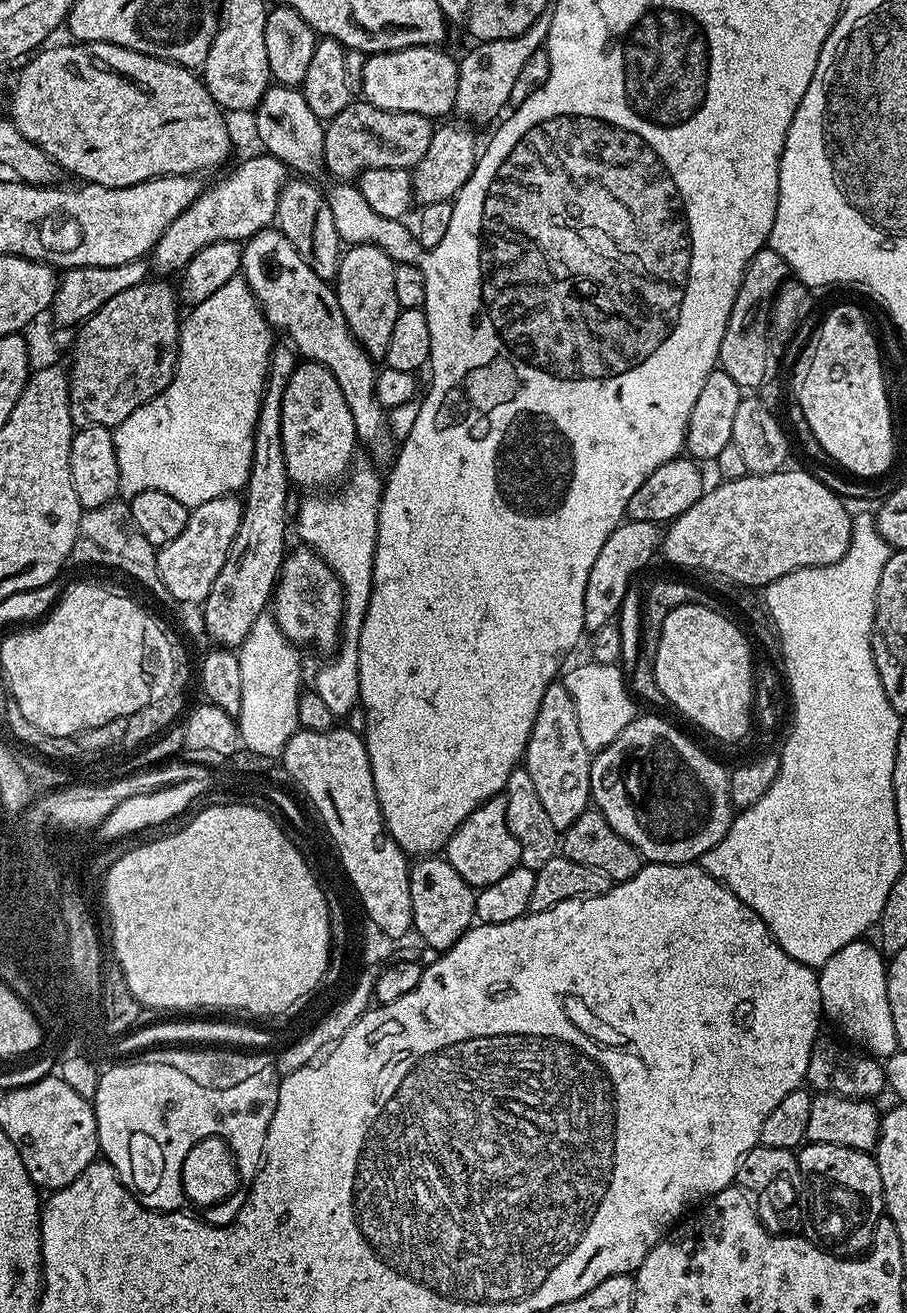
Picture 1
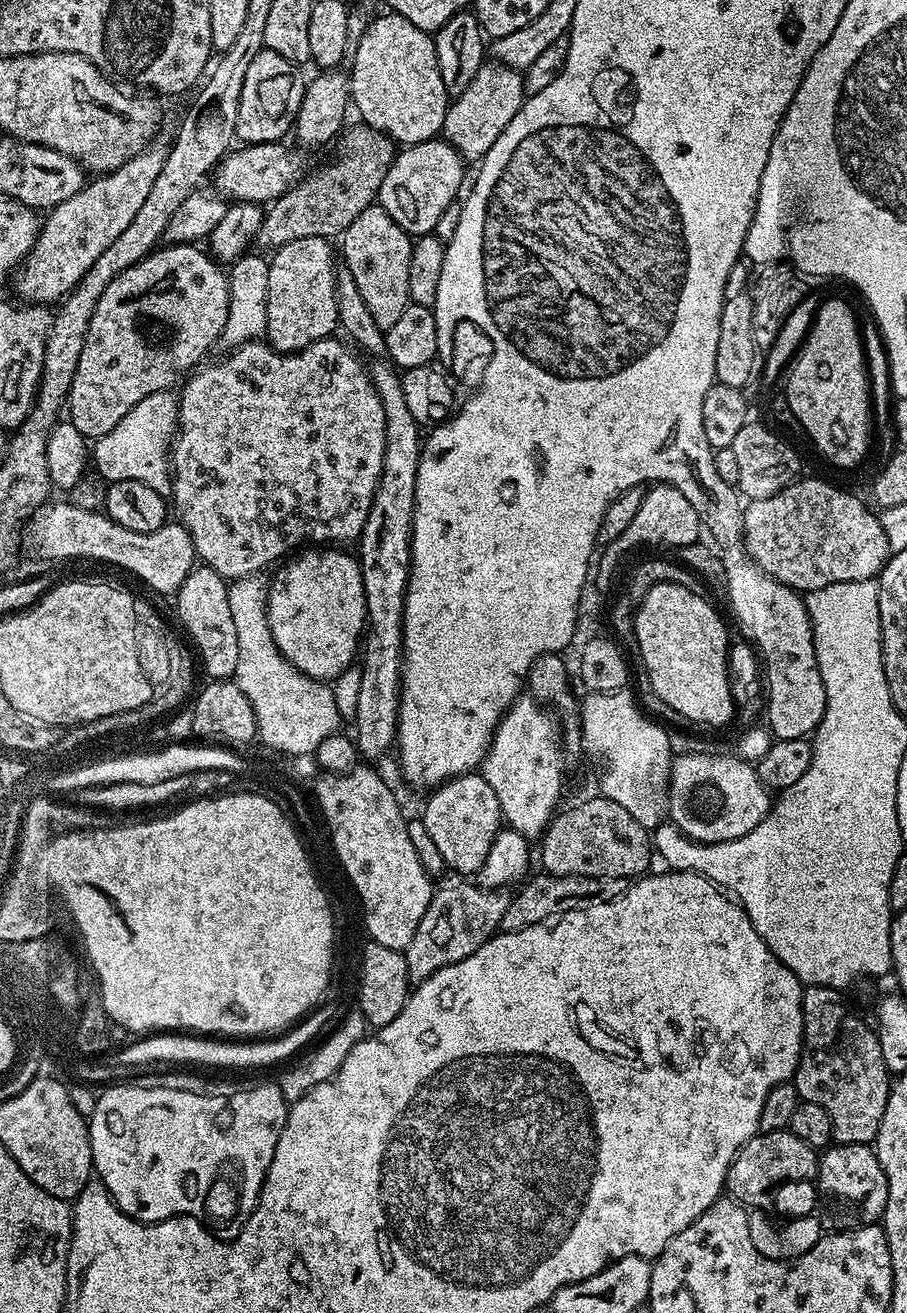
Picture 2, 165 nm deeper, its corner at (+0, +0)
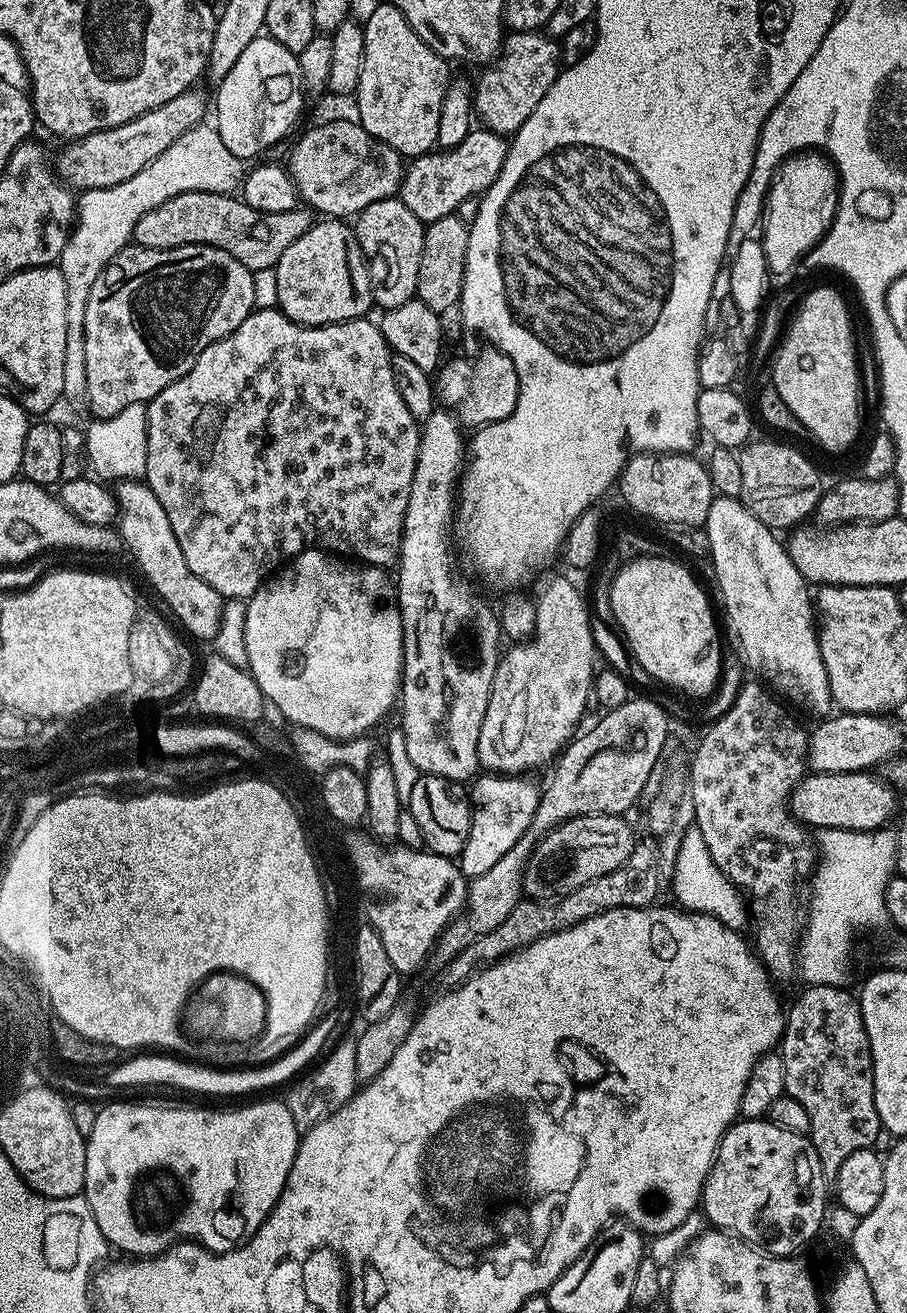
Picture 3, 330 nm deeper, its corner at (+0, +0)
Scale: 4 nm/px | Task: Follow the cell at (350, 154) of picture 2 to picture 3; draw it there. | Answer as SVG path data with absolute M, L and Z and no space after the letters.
M187 192L162 202L162 206L154 206L154 210L146 210L134 226L132 239L139 247L150 250L209 244L218 250L226 250L226 254L234 254L242 266L254 273L275 268L278 258L286 254L286 246L290 246L290 242L298 242L313 223L313 213L304 206L297 206L291 212L273 214L254 210L232 194Z

